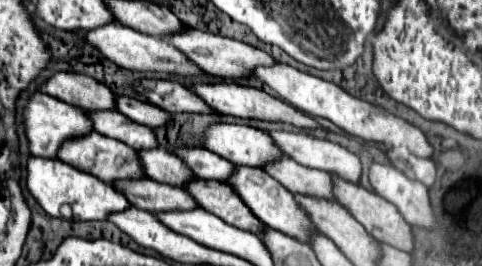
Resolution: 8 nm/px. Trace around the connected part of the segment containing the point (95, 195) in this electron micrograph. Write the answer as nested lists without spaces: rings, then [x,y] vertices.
[[[29,158],[27,162],[27,188],[39,202],[39,206],[55,218],[61,218],[61,206],[67,204],[73,212],[71,220],[107,220],[113,212],[123,212],[131,204],[119,190],[111,184],[101,182],[99,178],[79,172],[77,168],[61,162],[61,160],[45,160],[45,158]]]

